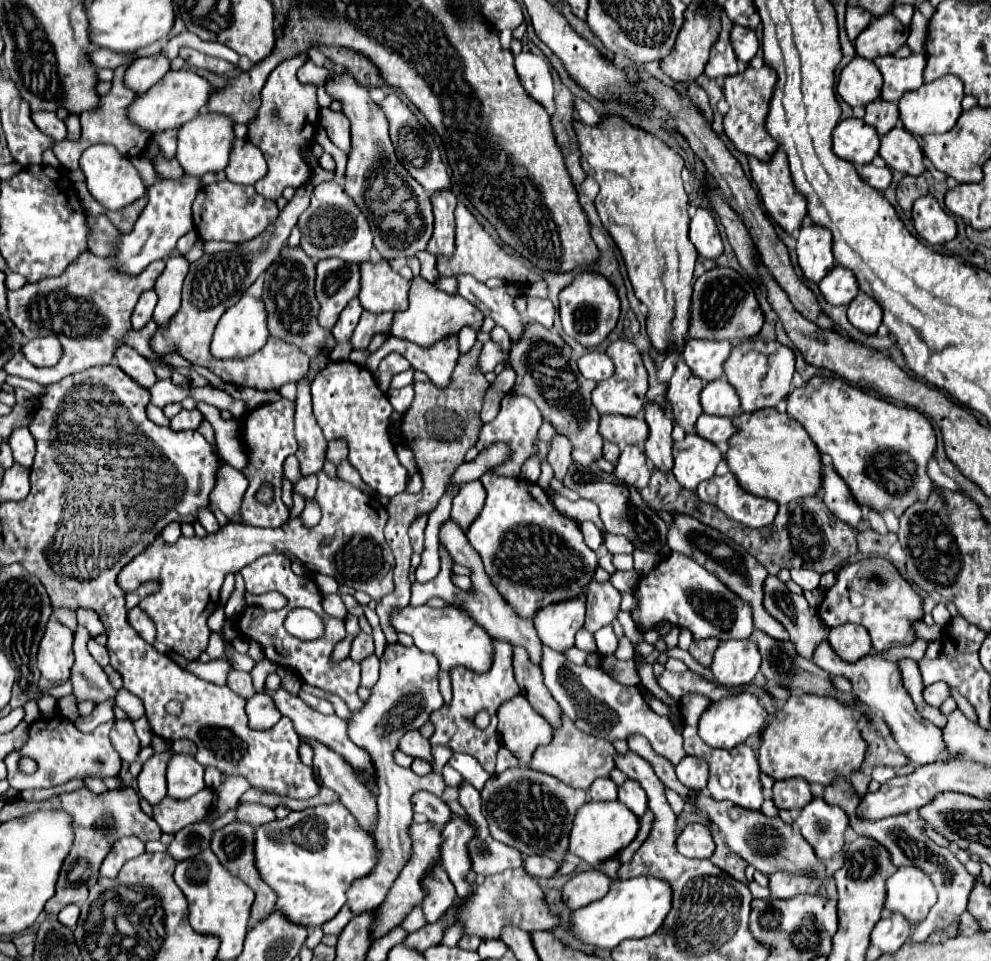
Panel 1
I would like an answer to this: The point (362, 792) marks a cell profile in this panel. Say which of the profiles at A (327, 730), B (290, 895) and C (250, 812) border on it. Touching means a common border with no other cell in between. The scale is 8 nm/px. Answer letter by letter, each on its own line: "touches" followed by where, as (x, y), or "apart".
A: touches (335, 753)
B: touches (355, 818)
C: apart

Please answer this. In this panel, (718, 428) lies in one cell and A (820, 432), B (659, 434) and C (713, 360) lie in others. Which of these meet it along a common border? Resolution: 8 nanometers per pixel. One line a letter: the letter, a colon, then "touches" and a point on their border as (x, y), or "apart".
A: apart
B: apart
C: apart

